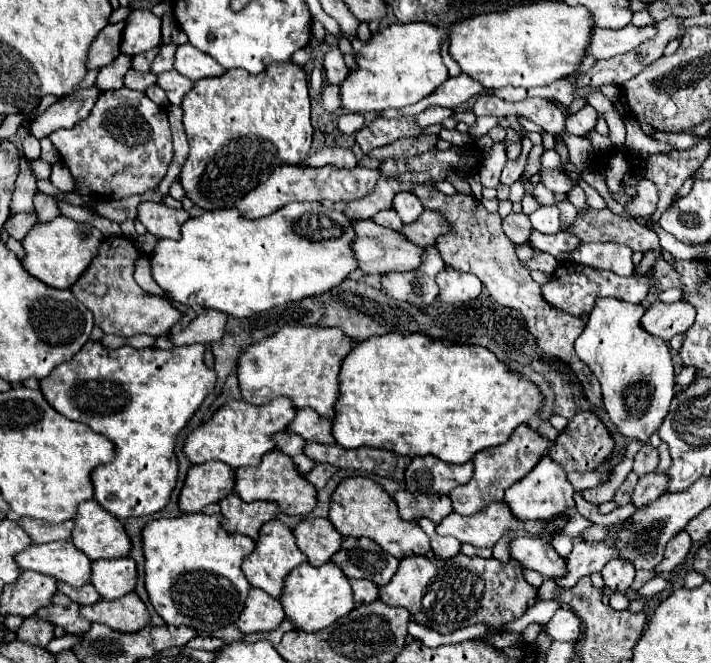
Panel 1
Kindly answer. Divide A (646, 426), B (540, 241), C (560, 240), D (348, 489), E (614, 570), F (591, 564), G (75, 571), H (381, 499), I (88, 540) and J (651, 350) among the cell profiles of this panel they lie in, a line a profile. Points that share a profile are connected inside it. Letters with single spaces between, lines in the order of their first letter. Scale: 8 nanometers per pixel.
A J
B C
D H
E
F
G
I

